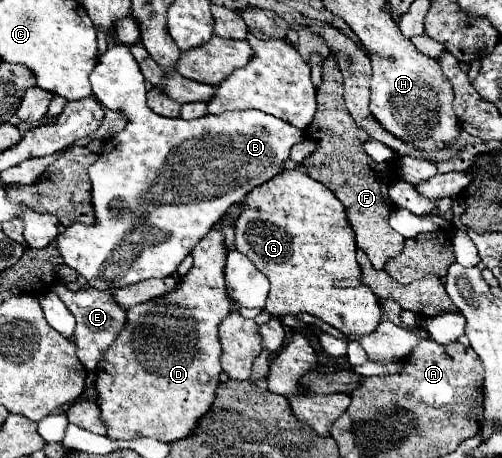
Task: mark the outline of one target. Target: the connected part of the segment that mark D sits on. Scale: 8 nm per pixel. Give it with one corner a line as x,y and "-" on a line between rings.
211,229
211,233
207,233
197,247
191,251
191,257
195,261
195,265
191,267
191,271
187,275
179,277
179,287
175,287
175,291
169,291
167,295
161,295
159,299
151,299
147,303
135,305
127,309
127,321
123,331
119,333
119,337
109,345
109,349
103,353
103,357
99,359
99,369
109,373
113,377
113,381
97,381
97,393
99,393
99,407
101,407
101,419
103,423
109,427
107,437
111,439
137,439
137,437
157,437
159,441
179,441
185,439
187,435
193,435
199,419
209,411
213,399
215,399
215,389
219,385
219,373
221,369
221,341
219,341
219,323
231,313
231,301
225,295
225,279
223,279
223,263
227,257
227,249
225,249
225,241
223,241
223,233

